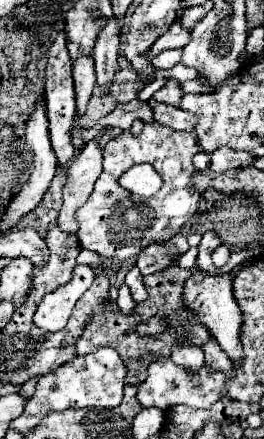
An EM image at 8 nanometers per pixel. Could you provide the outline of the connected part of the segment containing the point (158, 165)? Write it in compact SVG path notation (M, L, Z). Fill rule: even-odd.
M145 124L141 136L131 136L127 130L109 140L103 148L103 172L87 204L77 210L77 238L81 248L93 250L99 256L113 260L135 258L149 242L173 238L181 226L197 212L201 193L189 180L193 172L191 158L199 152L195 132L177 132L163 124ZM135 164L151 164L163 178L163 188L149 200L133 198L133 194L117 184L119 176Z

